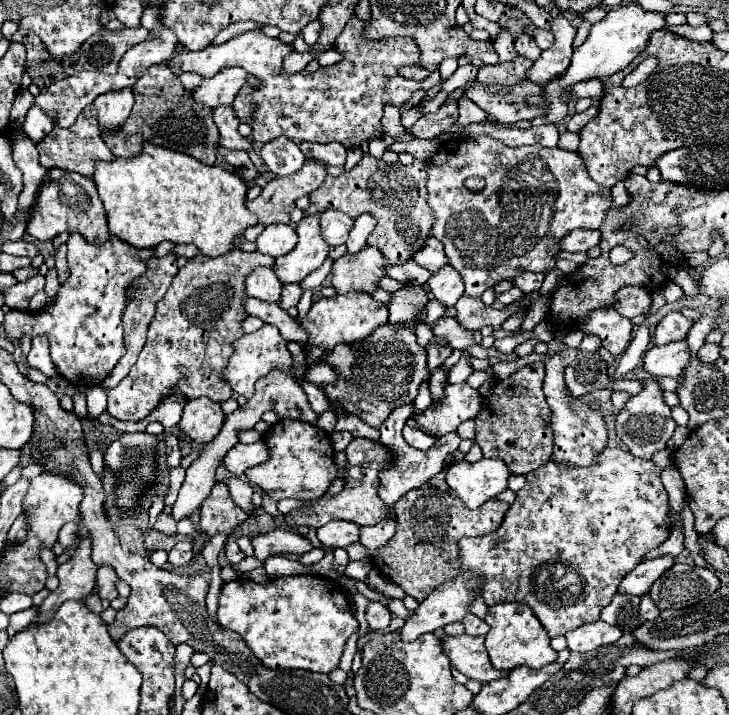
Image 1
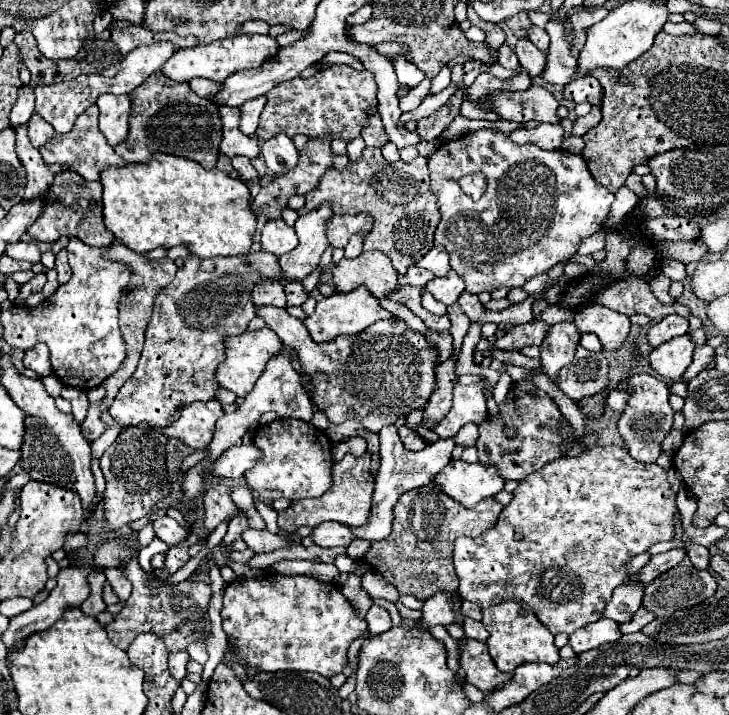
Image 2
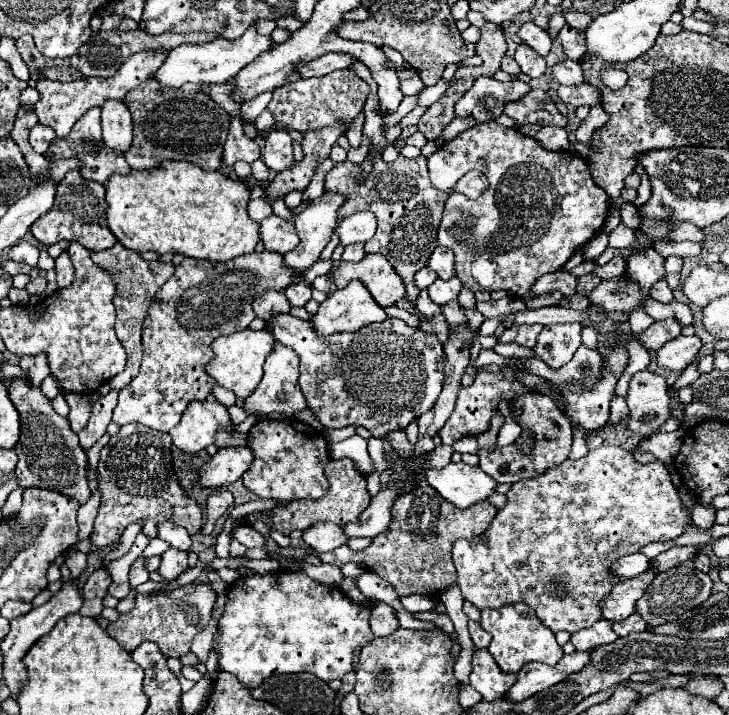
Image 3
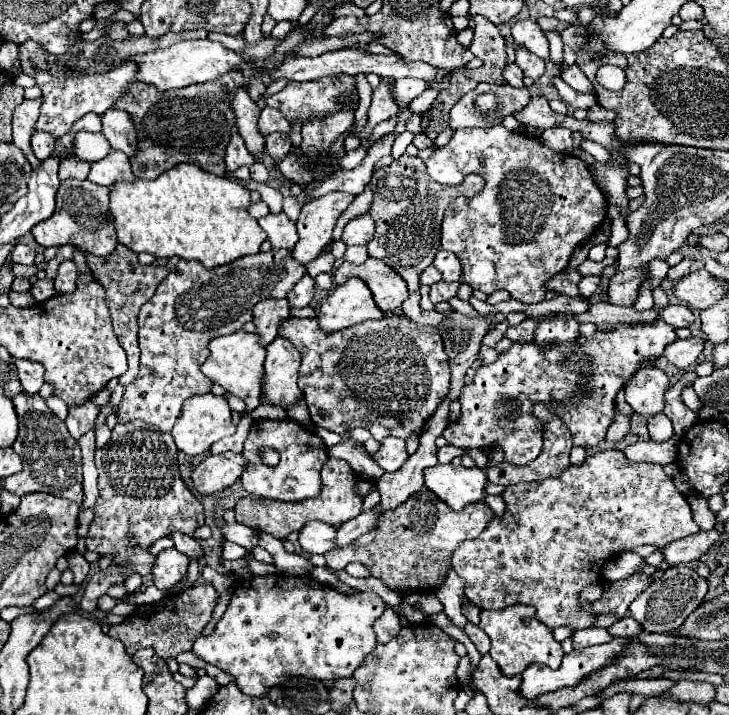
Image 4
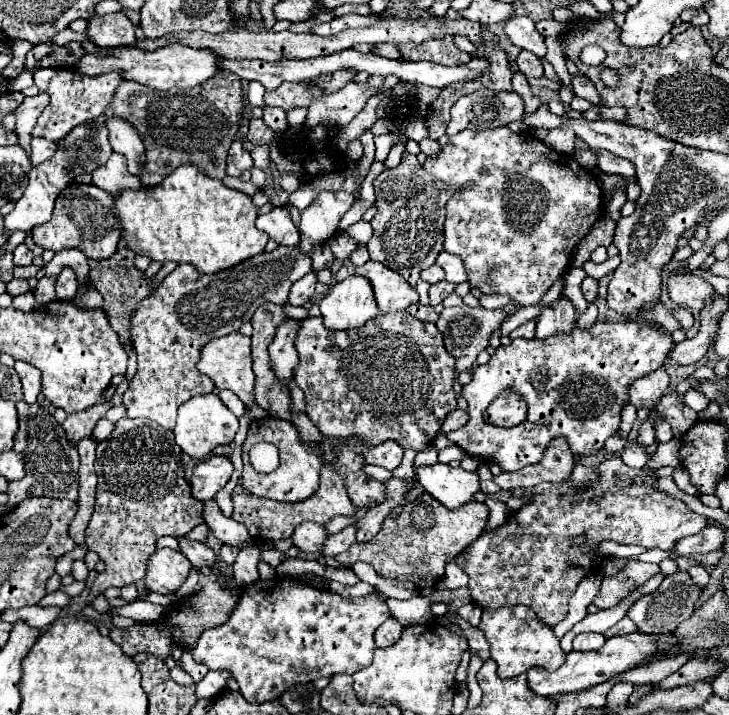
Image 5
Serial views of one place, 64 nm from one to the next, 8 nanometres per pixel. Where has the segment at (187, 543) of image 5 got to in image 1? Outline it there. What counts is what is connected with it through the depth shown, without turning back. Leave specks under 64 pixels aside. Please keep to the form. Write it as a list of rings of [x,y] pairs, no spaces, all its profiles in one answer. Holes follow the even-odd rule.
[[[160,514],[154,528],[160,532],[160,534],[166,534],[166,536],[176,536],[176,520],[170,516],[170,514]]]

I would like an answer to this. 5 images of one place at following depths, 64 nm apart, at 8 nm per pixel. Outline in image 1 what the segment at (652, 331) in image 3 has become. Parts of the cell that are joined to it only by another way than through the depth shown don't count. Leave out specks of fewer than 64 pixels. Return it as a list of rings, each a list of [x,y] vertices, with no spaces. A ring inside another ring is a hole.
[[[670,312],[658,322],[654,336],[652,336],[652,342],[656,346],[662,346],[668,342],[684,340],[690,326],[692,326],[692,322],[686,316],[682,316],[682,312]]]

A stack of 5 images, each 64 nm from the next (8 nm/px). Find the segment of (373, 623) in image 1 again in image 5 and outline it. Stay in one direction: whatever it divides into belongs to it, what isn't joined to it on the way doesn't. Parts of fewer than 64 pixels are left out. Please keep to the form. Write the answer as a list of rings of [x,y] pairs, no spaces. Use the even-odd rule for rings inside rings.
[[[388,618],[388,620],[376,630],[376,634],[374,634],[376,646],[378,646],[378,648],[388,648],[388,646],[396,644],[396,640],[400,640],[400,636],[402,636],[402,630],[404,630],[404,628],[402,628],[394,618]]]

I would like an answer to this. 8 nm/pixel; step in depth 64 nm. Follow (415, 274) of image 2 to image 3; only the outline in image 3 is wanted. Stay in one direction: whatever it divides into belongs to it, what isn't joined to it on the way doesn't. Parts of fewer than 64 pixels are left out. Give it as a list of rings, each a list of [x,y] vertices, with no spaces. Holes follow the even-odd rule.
[[[422,268],[420,272],[416,272],[416,286],[424,290],[424,288],[428,288],[436,278],[438,278],[436,272],[432,272],[430,268]]]

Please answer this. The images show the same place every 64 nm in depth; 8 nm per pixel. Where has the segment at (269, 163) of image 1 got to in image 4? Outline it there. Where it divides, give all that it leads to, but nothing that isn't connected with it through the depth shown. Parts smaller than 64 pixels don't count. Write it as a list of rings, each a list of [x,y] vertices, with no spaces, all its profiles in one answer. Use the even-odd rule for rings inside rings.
[[[274,132],[274,134],[268,134],[266,136],[266,152],[272,156],[274,162],[278,162],[280,158],[284,158],[290,150],[292,142],[286,134],[280,134],[280,132]]]

